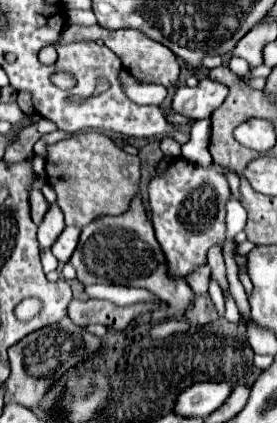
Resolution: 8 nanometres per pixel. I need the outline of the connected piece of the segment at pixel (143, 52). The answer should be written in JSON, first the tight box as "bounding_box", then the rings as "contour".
{"bounding_box":[61,24,179,88],"contour":[[[71,24],[63,30],[61,34],[63,42],[73,42],[73,40],[95,40],[95,38],[101,38],[105,42],[105,46],[115,52],[123,64],[123,68],[135,76],[139,82],[147,82],[147,84],[161,84],[165,88],[173,88],[177,84],[177,76],[179,76],[179,62],[175,58],[175,54],[147,38],[145,34],[141,34],[139,30],[107,30],[107,28],[101,28],[101,26],[79,26],[79,24]]]}

